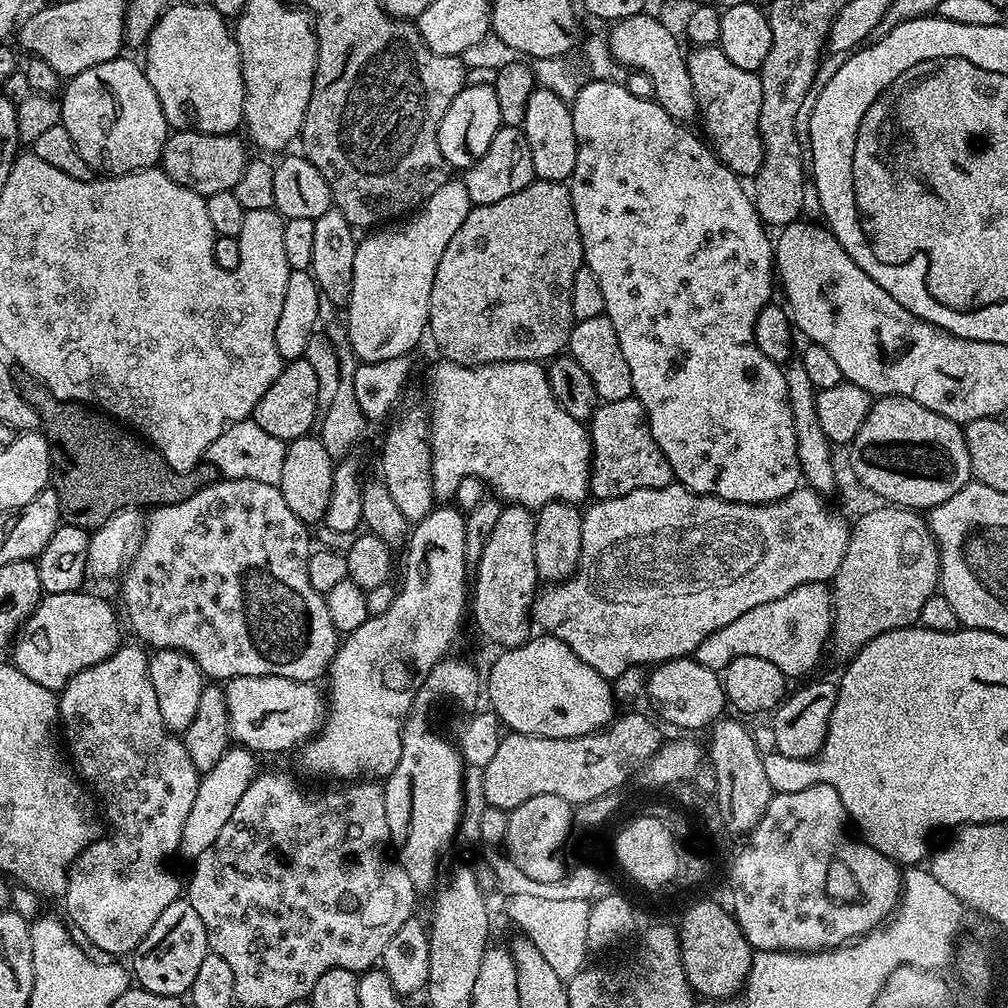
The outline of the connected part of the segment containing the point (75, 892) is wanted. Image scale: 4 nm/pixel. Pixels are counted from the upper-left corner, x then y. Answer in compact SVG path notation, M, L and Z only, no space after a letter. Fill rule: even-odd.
M127 646L117 648L116 653L110 658L106 658L86 670L74 674L74 678L68 680L68 685L62 689L58 696L60 706L59 723L62 725L63 739L64 736L68 739L69 749L67 748L67 751L70 753L70 756L70 751L72 751L73 757L71 756L71 759L74 761L74 764L74 759L76 759L77 765L75 764L75 767L78 769L79 775L91 785L94 792L94 787L96 787L97 793L95 792L95 795L98 797L98 800L98 795L100 795L101 801L99 800L99 803L102 805L103 819L106 821L107 827L108 824L112 827L112 836L108 836L108 834L101 835L100 839L95 840L89 848L82 850L80 857L68 869L68 881L66 882L66 890L62 897L62 903L64 903L65 910L68 911L69 917L67 916L67 919L71 921L74 928L74 923L76 923L77 929L75 928L75 931L81 937L84 935L97 948L97 950L95 949L97 953L109 952L112 955L109 957L112 958L124 958L135 952L142 942L142 938L146 938L146 934L150 934L150 926L154 926L154 922L158 922L162 910L166 910L166 906L170 906L170 902L181 899L182 880L180 884L179 878L164 863L172 855L175 857L180 851L182 826L186 826L186 818L190 814L190 806L194 806L194 798L198 794L201 777L201 773L197 772L194 762L190 762L190 754L186 754L186 746L183 739L177 733L170 732L166 726L166 722L162 722L162 710L158 710L158 697L154 695L154 686L150 686L150 678L148 677L149 653L143 647L140 648L127 648Z

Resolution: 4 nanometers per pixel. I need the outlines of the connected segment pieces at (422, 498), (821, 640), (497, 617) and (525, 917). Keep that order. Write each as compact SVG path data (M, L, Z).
M408 408L389 426L380 448L380 472L386 490L390 490L390 498L394 498L409 525L414 526L432 512L437 499L432 492L430 416L425 409L423 412L420 408Z
M827 583L803 584L774 602L762 602L754 610L746 610L734 622L722 626L696 647L694 659L702 666L722 670L734 658L766 658L774 662L786 678L804 676L816 668L832 635L832 594Z
M514 503L501 507L498 523L492 533L486 536L482 558L474 566L474 587L470 592L471 619L472 616L476 619L486 639L501 644L499 647L504 650L522 646L530 638L528 620L530 624L538 585L534 562L535 525L533 509Z
M516 894L505 897L502 903L507 916L519 926L527 939L534 942L534 946L541 951L542 958L553 967L559 977L567 982L585 967L586 952L589 953L590 950L587 938L591 903L588 900L553 900L532 894Z

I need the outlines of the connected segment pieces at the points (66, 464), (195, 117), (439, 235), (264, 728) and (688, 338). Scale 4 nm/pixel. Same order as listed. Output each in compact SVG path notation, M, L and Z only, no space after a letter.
M13 367L12 377L22 398L34 406L40 419L52 455L50 486L58 494L60 515L69 524L95 530L125 506L151 510L162 504L177 504L193 496L199 488L221 479L220 472L207 462L196 464L188 472L174 470L139 435L91 407L75 400L59 400L25 368Z
M180 2L180 4L173 3L167 12L164 13L164 16L161 17L160 21L158 21L157 25L153 27L144 53L146 54L144 60L142 59L142 67L146 78L150 82L150 86L154 86L154 94L158 94L158 102L162 102L162 114L166 118L169 129L187 130L189 132L209 132L210 134L223 136L235 133L237 131L236 127L238 129L241 127L244 119L244 83L242 82L240 51L236 45L236 38L229 21L222 14L218 14L218 10L214 10L211 6L190 6L187 2Z
M450 178L415 212L369 231L357 243L346 325L360 362L386 362L386 358L409 355L423 336L425 339L434 273L450 238L473 207L463 179Z
M239 676L233 680L227 681L223 685L224 693L226 694L226 710L228 711L228 721L230 722L230 736L233 741L241 748L249 748L254 753L263 754L263 752L284 752L287 748L295 749L297 746L303 745L305 742L312 739L324 725L326 715L326 696L316 689L315 683L307 680L291 680L290 678L282 678L281 676Z
M589 79L584 82L577 94L576 99L571 101L572 117L574 118L574 134L576 135L576 149L578 150L578 158L576 165L572 171L570 187L572 190L572 201L574 202L574 218L578 222L578 234L582 238L582 246L584 247L584 263L590 269L594 270L594 274L598 278L598 283L602 286L602 298L606 298L606 306L604 307L604 315L610 318L610 322L614 326L614 334L618 334L618 346L622 346L622 355L626 358L626 366L630 366L630 382L635 399L639 400L641 406L646 410L648 415L648 425L654 434L654 442L658 442L658 446L662 450L662 454L666 454L666 462L670 462L672 467L672 475L679 483L683 484L692 492L697 492L700 496L717 496L723 500L730 502L738 502L739 504L769 504L772 500L781 500L786 498L794 489L801 487L802 477L800 474L800 463L798 462L798 454L796 453L796 439L794 438L794 418L790 414L790 402L786 394L786 378L784 377L784 368L781 365L775 364L770 358L766 358L766 354L762 354L762 350L758 350L758 342L754 342L754 322L758 318L758 314L766 307L773 299L772 284L774 288L774 240L770 235L769 229L761 220L758 210L756 209L753 197L743 188L741 177L736 173L731 172L727 166L723 164L716 153L699 135L695 136L692 132L687 132L685 125L679 120L672 119L670 114L666 114L666 110L662 110L662 106L657 104L655 99L647 100L646 98L634 98L634 94L630 94L627 83L615 84L610 81Z

